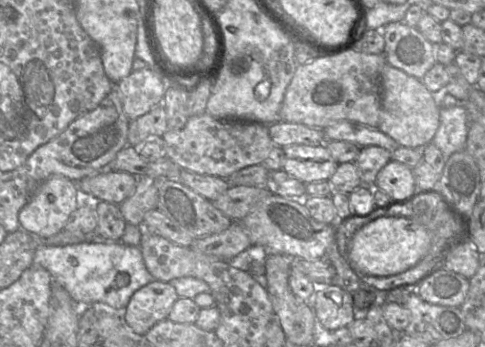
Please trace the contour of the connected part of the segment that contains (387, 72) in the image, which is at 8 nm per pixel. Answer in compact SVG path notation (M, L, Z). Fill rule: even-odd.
M389 63L381 71L381 110L379 129L399 146L425 147L432 142L440 125L439 97L431 93L422 79L408 75Z

